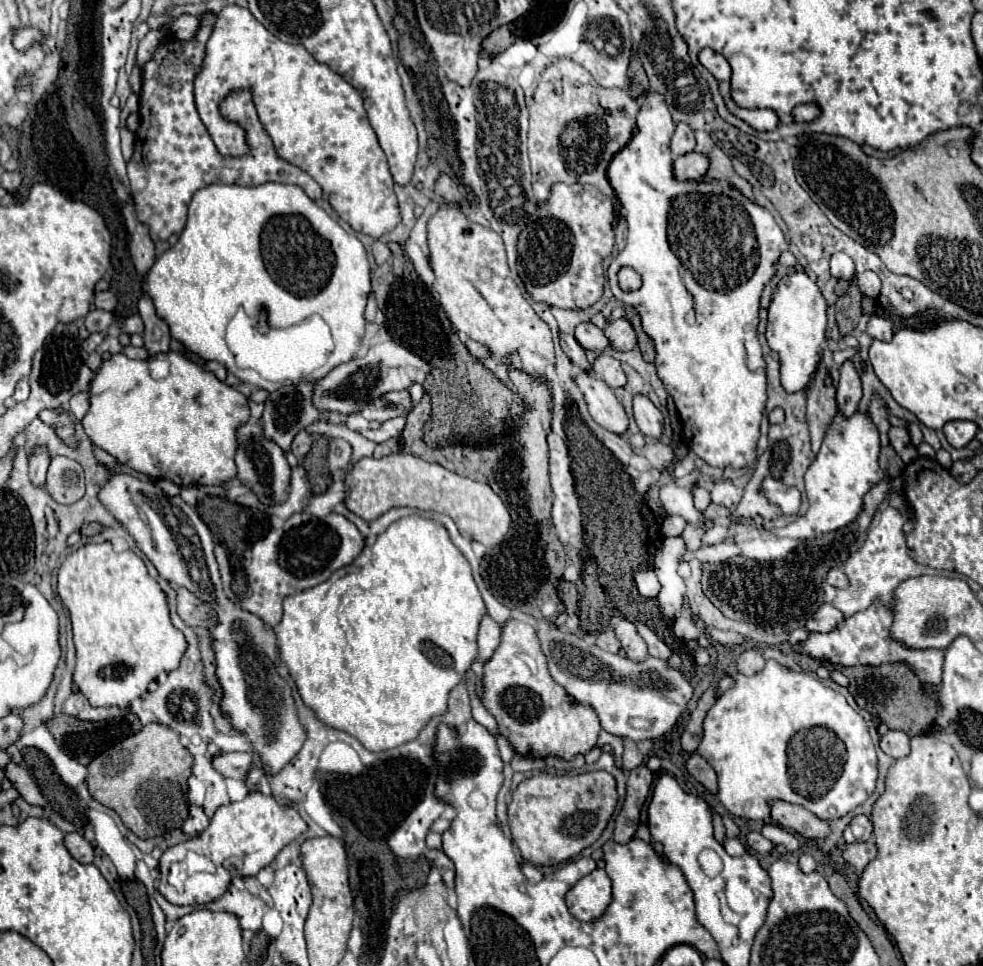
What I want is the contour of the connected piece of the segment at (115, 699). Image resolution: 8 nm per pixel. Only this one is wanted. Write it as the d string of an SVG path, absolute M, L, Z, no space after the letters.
M111 542L81 546L77 552L69 554L59 568L57 594L69 610L73 626L73 642L77 650L73 684L81 694L85 694L91 706L127 708L131 700L139 698L147 690L151 680L155 680L161 672L169 672L179 666L187 648L185 636L171 624L167 598L159 584L147 574L143 560L131 550L115 552Z

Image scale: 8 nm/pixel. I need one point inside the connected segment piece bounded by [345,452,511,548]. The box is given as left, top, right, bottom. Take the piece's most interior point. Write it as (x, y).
(374, 486)

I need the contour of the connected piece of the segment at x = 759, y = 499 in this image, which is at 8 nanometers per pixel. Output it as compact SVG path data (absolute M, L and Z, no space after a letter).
M771 448L759 458L755 472L753 472L749 484L745 486L743 500L739 502L737 510L733 512L735 516L743 516L743 518L761 516L763 520L775 520L781 514L781 508L771 504L767 500L767 496L761 492L761 482L769 474L769 456L771 456Z

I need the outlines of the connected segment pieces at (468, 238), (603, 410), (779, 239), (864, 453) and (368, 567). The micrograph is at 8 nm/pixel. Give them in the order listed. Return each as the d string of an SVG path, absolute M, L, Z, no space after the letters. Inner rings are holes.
M443 200L427 222L427 242L435 274L433 290L439 294L441 306L453 326L489 346L493 356L503 364L521 368L535 378L547 376L547 368L555 362L551 330L539 320L513 282L501 236L471 222L459 208Z
M581 370L575 376L575 384L583 392L589 412L597 424L601 424L603 428L607 428L609 432L615 432L615 434L621 434L627 430L625 410L619 404L619 400L615 398L613 390L603 380L593 376L591 372Z
M655 90L645 94L637 114L637 128L637 134L607 168L609 182L621 206L627 210L625 220L629 226L627 246L613 258L607 270L611 292L623 304L639 312L641 326L655 344L655 368L683 420L683 436L689 448L711 466L751 466L759 440L761 412L767 400L765 360L757 340L759 298L763 286L775 274L773 264L779 254L787 250L785 236L765 208L749 202L729 184L677 182L673 178L669 138L675 130L675 122L671 120L663 94ZM627 264L643 278L643 286L635 292L623 292L617 284L617 272Z
M855 412L855 416L851 418L835 416L825 434L821 452L817 454L817 458L813 460L811 468L805 474L809 510L801 518L777 530L777 534L797 540L807 540L851 524L855 516L861 512L863 494L881 478L885 478L885 472L877 464L879 450L881 450L879 434L865 414Z
M407 516L403 520L393 522L383 534L377 536L373 546L365 546L363 552L353 560L353 564L335 570L327 582L321 582L313 588L307 588L303 592L287 596L283 602L283 610L285 612L283 612L279 626L275 626L275 634L279 640L281 658L287 662L287 666L297 682L303 702L327 726L355 736L371 752L383 752L383 750L393 750L401 744L413 740L417 736L417 732L433 716L439 716L447 710L449 690L455 688L463 680L465 670L471 666L473 658L477 656L477 628L479 628L479 622L485 614L485 604L483 604L483 598L481 598L481 594L475 586L475 580L471 576L469 562L453 546L447 530L441 524L437 524L435 520L427 520L421 516Z

